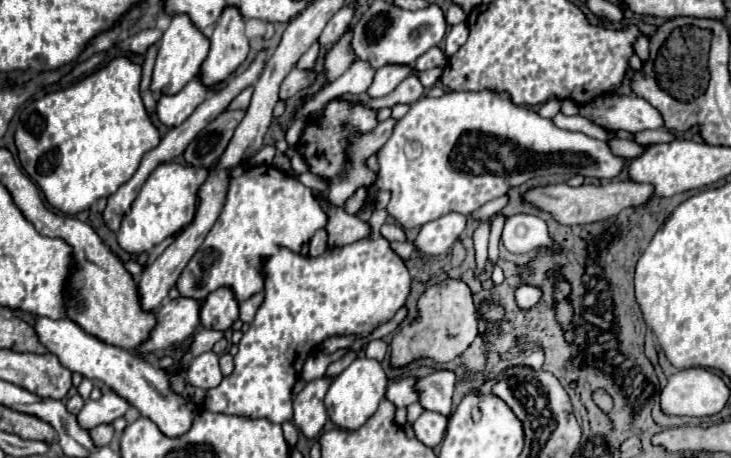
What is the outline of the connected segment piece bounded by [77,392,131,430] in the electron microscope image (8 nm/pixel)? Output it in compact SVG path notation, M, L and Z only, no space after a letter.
M103 392L99 400L85 402L83 410L77 414L77 420L81 428L91 430L99 424L107 424L107 422L113 422L115 418L125 416L129 406L131 404L127 400L121 400L121 396L117 396L115 392Z

